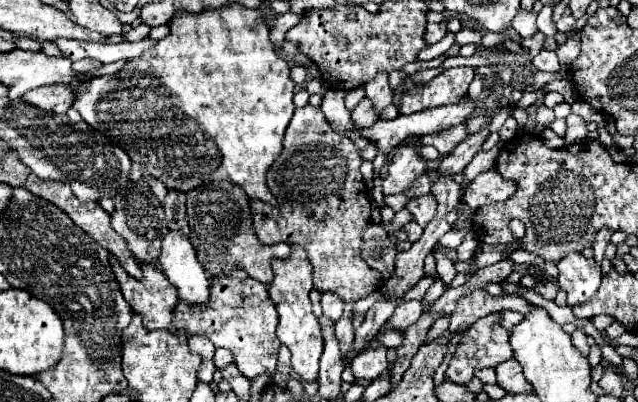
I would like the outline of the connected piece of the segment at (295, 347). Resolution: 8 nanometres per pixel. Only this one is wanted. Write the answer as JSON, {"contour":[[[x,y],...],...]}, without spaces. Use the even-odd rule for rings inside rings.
{"contour":[[[292,245],[292,253],[284,259],[272,257],[272,269],[274,269],[274,279],[268,287],[268,297],[272,299],[280,323],[276,329],[278,339],[290,349],[292,353],[292,367],[302,375],[304,381],[316,381],[318,379],[318,359],[324,349],[324,339],[322,339],[322,329],[318,325],[318,319],[312,313],[308,293],[312,289],[312,265],[308,261],[306,251],[300,245]]]}

